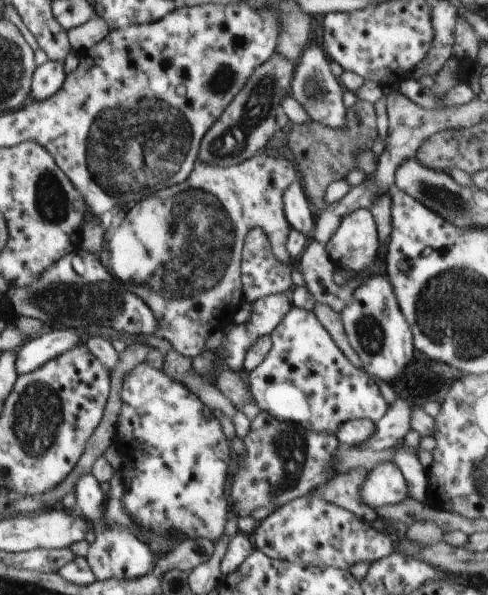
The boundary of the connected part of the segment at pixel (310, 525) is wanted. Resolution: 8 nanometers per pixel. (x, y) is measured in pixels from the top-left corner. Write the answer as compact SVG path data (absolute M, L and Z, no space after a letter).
M311 494L275 508L257 523L252 533L254 549L269 559L333 567L341 571L347 571L357 561L377 562L394 551L387 534L381 535L371 527L369 535L369 525L361 518Z

